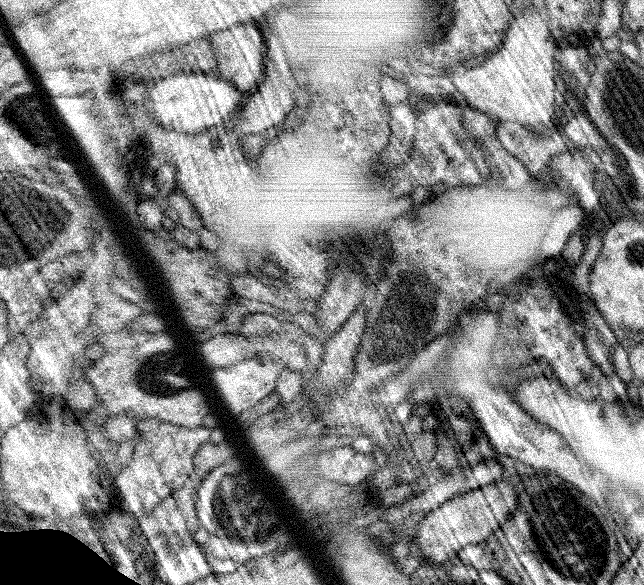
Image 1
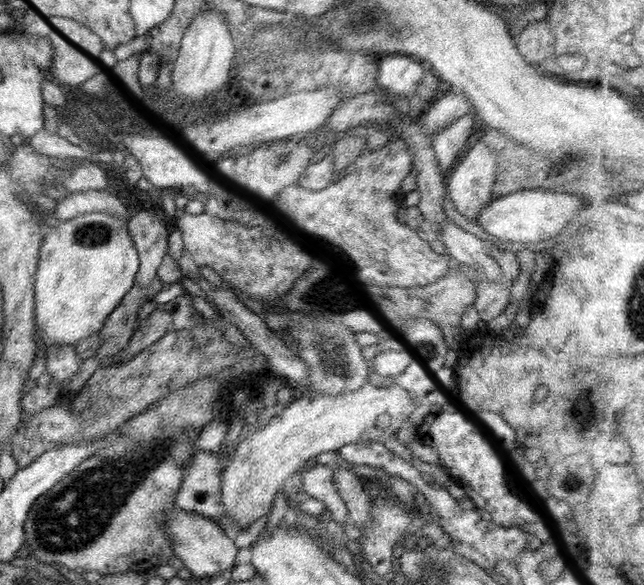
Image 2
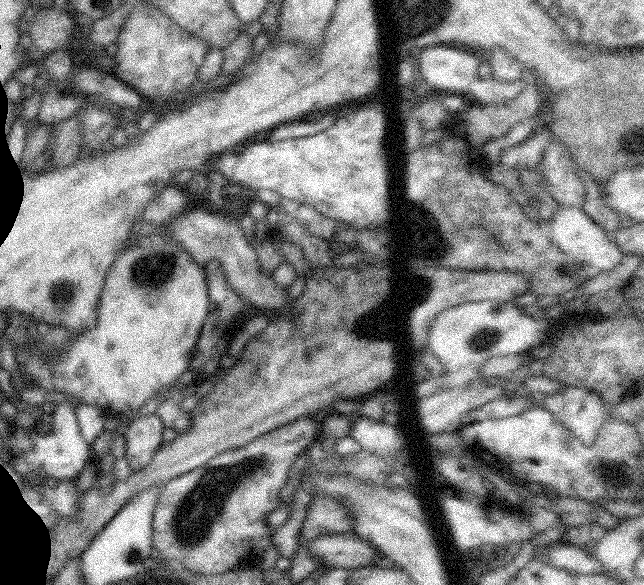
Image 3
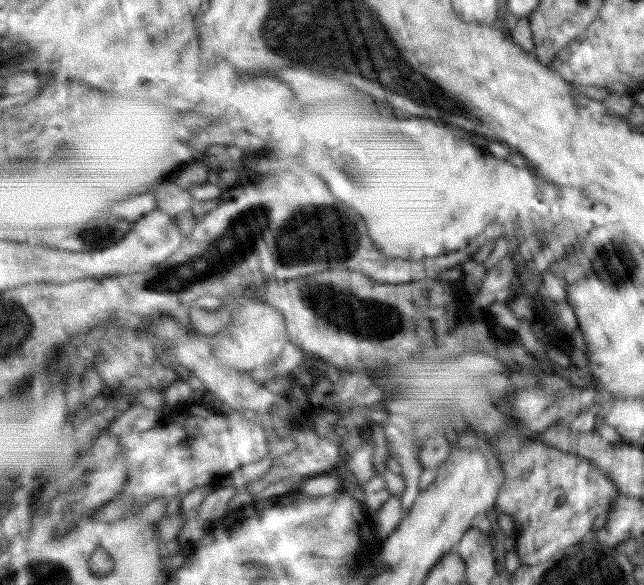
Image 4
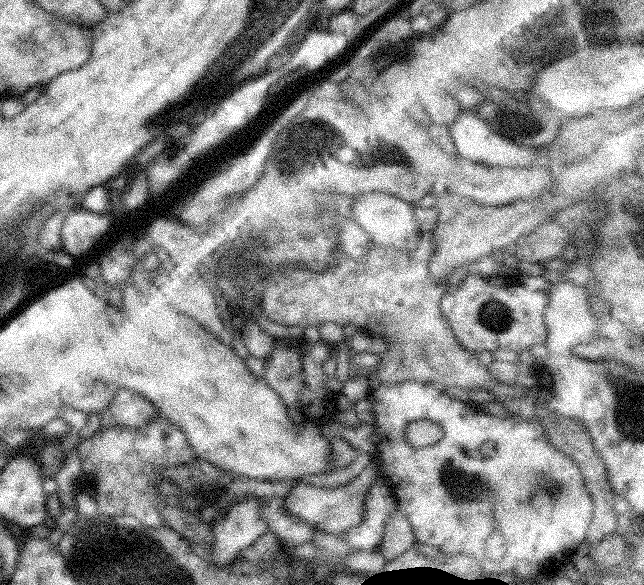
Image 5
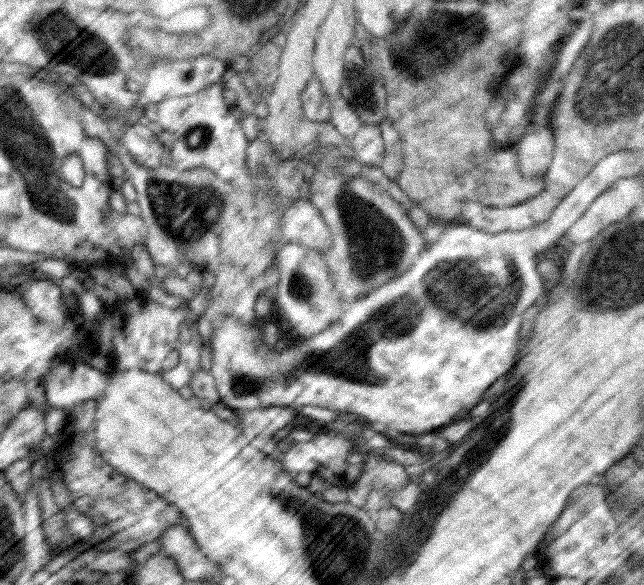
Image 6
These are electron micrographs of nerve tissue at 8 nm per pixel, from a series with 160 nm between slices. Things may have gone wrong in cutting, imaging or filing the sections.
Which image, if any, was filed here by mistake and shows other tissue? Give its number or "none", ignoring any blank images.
none

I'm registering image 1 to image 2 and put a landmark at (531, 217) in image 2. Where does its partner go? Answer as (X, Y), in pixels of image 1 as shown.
(164, 101)

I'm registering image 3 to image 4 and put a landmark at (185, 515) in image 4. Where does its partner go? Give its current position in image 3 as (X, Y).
(558, 497)

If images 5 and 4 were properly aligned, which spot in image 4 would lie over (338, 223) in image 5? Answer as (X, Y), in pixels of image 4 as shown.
(310, 317)

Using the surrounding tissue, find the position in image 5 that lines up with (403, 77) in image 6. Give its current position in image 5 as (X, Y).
(505, 70)

